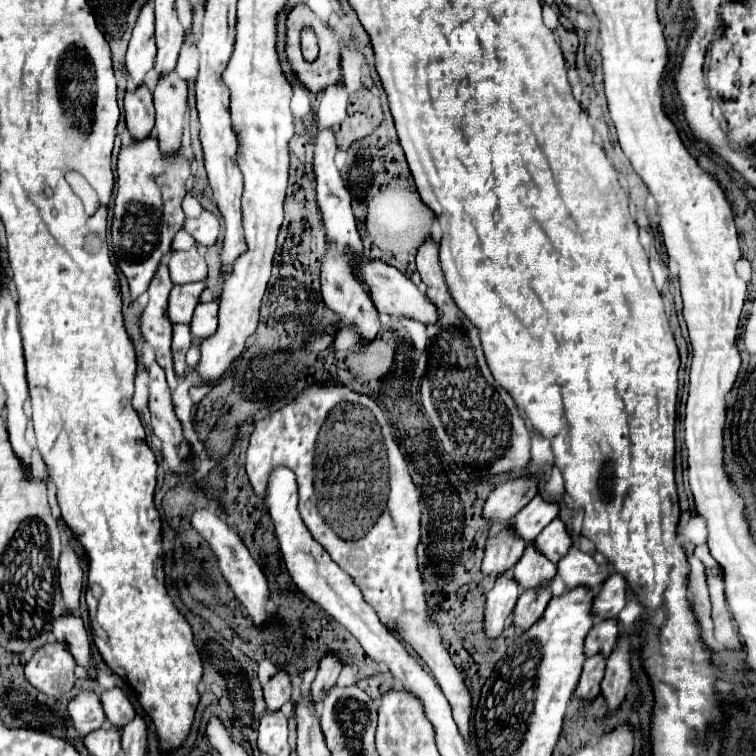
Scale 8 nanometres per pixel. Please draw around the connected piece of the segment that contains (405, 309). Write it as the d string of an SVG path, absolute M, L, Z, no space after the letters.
M367 258L363 262L359 262L357 266L359 266L359 278L363 278L363 282L367 284L371 298L375 302L375 308L381 314L399 316L399 318L413 318L413 320L419 320L425 326L437 324L441 320L441 312L437 310L437 306L397 268L381 262L381 260L367 260Z

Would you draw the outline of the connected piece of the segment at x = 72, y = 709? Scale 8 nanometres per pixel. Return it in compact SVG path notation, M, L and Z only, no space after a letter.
M91 690L81 692L69 702L69 716L81 736L87 736L91 730L97 730L105 722L101 700Z

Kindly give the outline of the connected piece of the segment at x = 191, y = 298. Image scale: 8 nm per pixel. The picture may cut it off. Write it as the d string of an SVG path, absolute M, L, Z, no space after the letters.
M191 282L187 286L173 286L169 296L169 320L173 324L189 324L199 304L199 296L205 290L205 282Z

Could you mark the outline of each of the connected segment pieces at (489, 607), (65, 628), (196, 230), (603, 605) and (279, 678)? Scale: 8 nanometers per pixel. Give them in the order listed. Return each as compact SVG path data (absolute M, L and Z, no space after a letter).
M501 574L495 578L493 588L487 594L487 604L485 604L485 636L495 640L501 636L507 616L515 608L515 602L519 598L519 584L515 578Z
M65 610L61 616L57 616L53 620L51 632L57 640L67 642L73 658L77 660L77 666L85 666L87 676L95 678L95 670L89 666L89 644L91 644L91 640L89 640L85 626L83 626L81 616Z
M203 210L199 218L185 220L185 230L195 238L195 242L201 248L209 248L209 246L213 246L217 242L221 224L219 224L219 218L217 216L213 216L211 212Z
M613 572L595 596L593 614L597 616L597 620L615 618L627 604L627 590L629 590L629 584L625 576L619 572Z
M279 670L275 676L271 676L271 680L263 686L263 694L265 694L265 702L267 702L267 710L279 710L289 698L291 698L291 680L289 674Z

